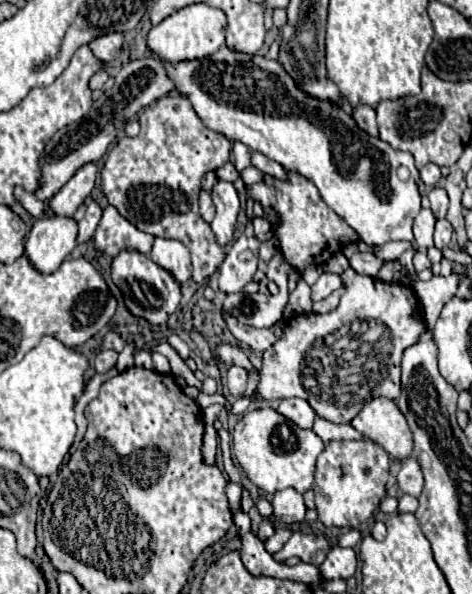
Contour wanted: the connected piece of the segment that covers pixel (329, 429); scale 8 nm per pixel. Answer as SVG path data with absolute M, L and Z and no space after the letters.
M318 416L315 418L312 430L327 444L333 442L333 440L361 440L361 438L367 440L353 426L333 424L333 422L327 422L327 420Z

